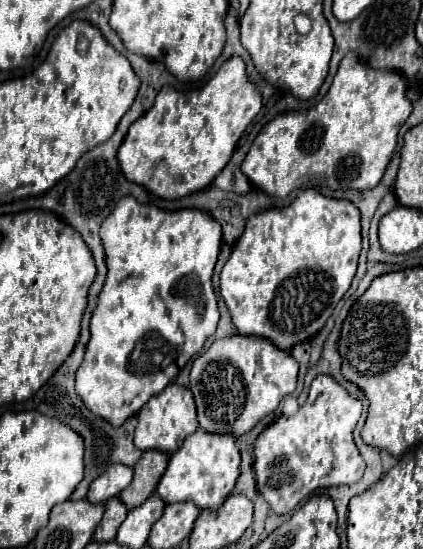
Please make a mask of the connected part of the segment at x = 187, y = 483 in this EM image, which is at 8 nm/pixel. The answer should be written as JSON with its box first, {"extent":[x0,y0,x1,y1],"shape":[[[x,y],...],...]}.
{"extent":[156,428,240,510],"shape":[[[198,428],[190,434],[184,446],[170,456],[168,468],[162,474],[156,494],[166,502],[194,502],[200,510],[216,510],[232,494],[240,474],[240,452],[232,434],[210,434]]]}

